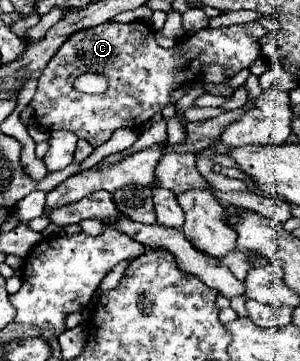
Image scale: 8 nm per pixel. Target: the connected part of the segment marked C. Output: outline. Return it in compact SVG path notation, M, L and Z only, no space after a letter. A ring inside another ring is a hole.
M263 16L261 20L249 24L203 28L197 34L185 36L173 48L161 48L155 42L153 30L145 22L107 22L97 28L75 32L45 66L41 78L37 80L37 92L31 100L31 108L37 114L39 126L47 130L71 128L91 146L99 146L107 142L117 128L131 128L133 124L141 126L151 120L155 112L167 106L171 92L193 82L205 66L217 62L223 66L227 76L249 68L261 56L259 40L275 30L279 30L279 20L273 16ZM83 72L109 74L107 92L77 92L73 82Z

